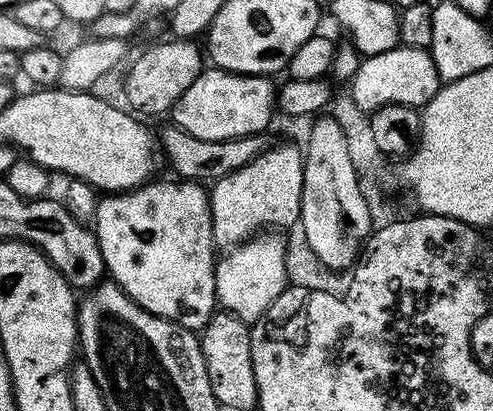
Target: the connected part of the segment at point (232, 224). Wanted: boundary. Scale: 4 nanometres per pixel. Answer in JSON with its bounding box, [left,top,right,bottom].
[208,143,305,250]

